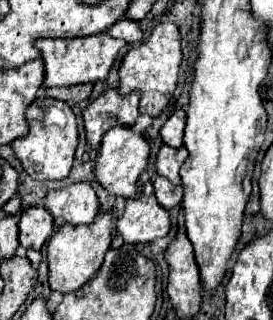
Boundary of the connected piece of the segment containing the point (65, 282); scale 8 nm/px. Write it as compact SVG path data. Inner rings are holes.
M100 212L90 226L72 226L64 224L48 242L46 246L46 256L48 256L48 284L56 292L72 292L80 290L102 266L104 254L110 248L112 242L112 214L110 212Z

